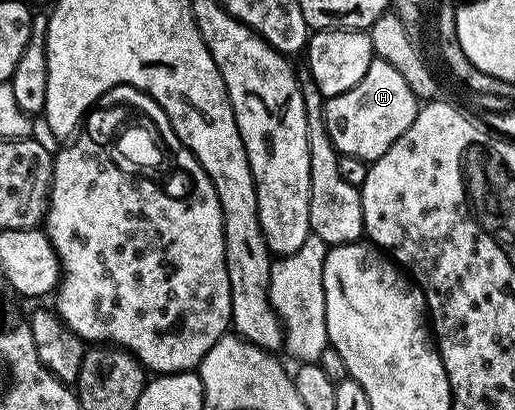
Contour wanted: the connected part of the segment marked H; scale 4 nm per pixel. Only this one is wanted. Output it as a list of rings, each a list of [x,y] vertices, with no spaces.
[[[376,58],[368,66],[368,74],[364,74],[352,90],[325,101],[322,113],[335,150],[343,156],[373,162],[385,154],[388,146],[392,146],[408,126],[412,126],[419,107],[420,101],[408,90],[404,77],[388,66],[388,62]]]

